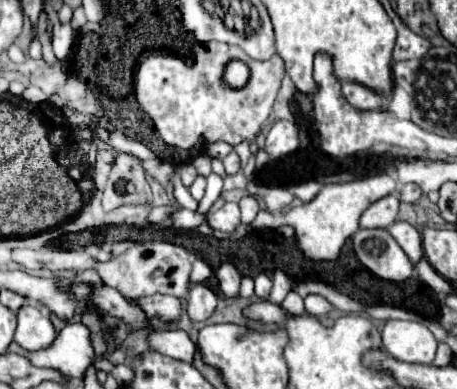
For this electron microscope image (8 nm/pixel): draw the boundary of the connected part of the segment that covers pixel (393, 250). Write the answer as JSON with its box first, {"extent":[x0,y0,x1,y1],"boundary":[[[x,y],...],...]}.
{"extent":[353,229,413,281],"boundary":[[[359,229],[353,249],[357,259],[385,281],[405,281],[413,275],[413,263],[387,229]]]}

